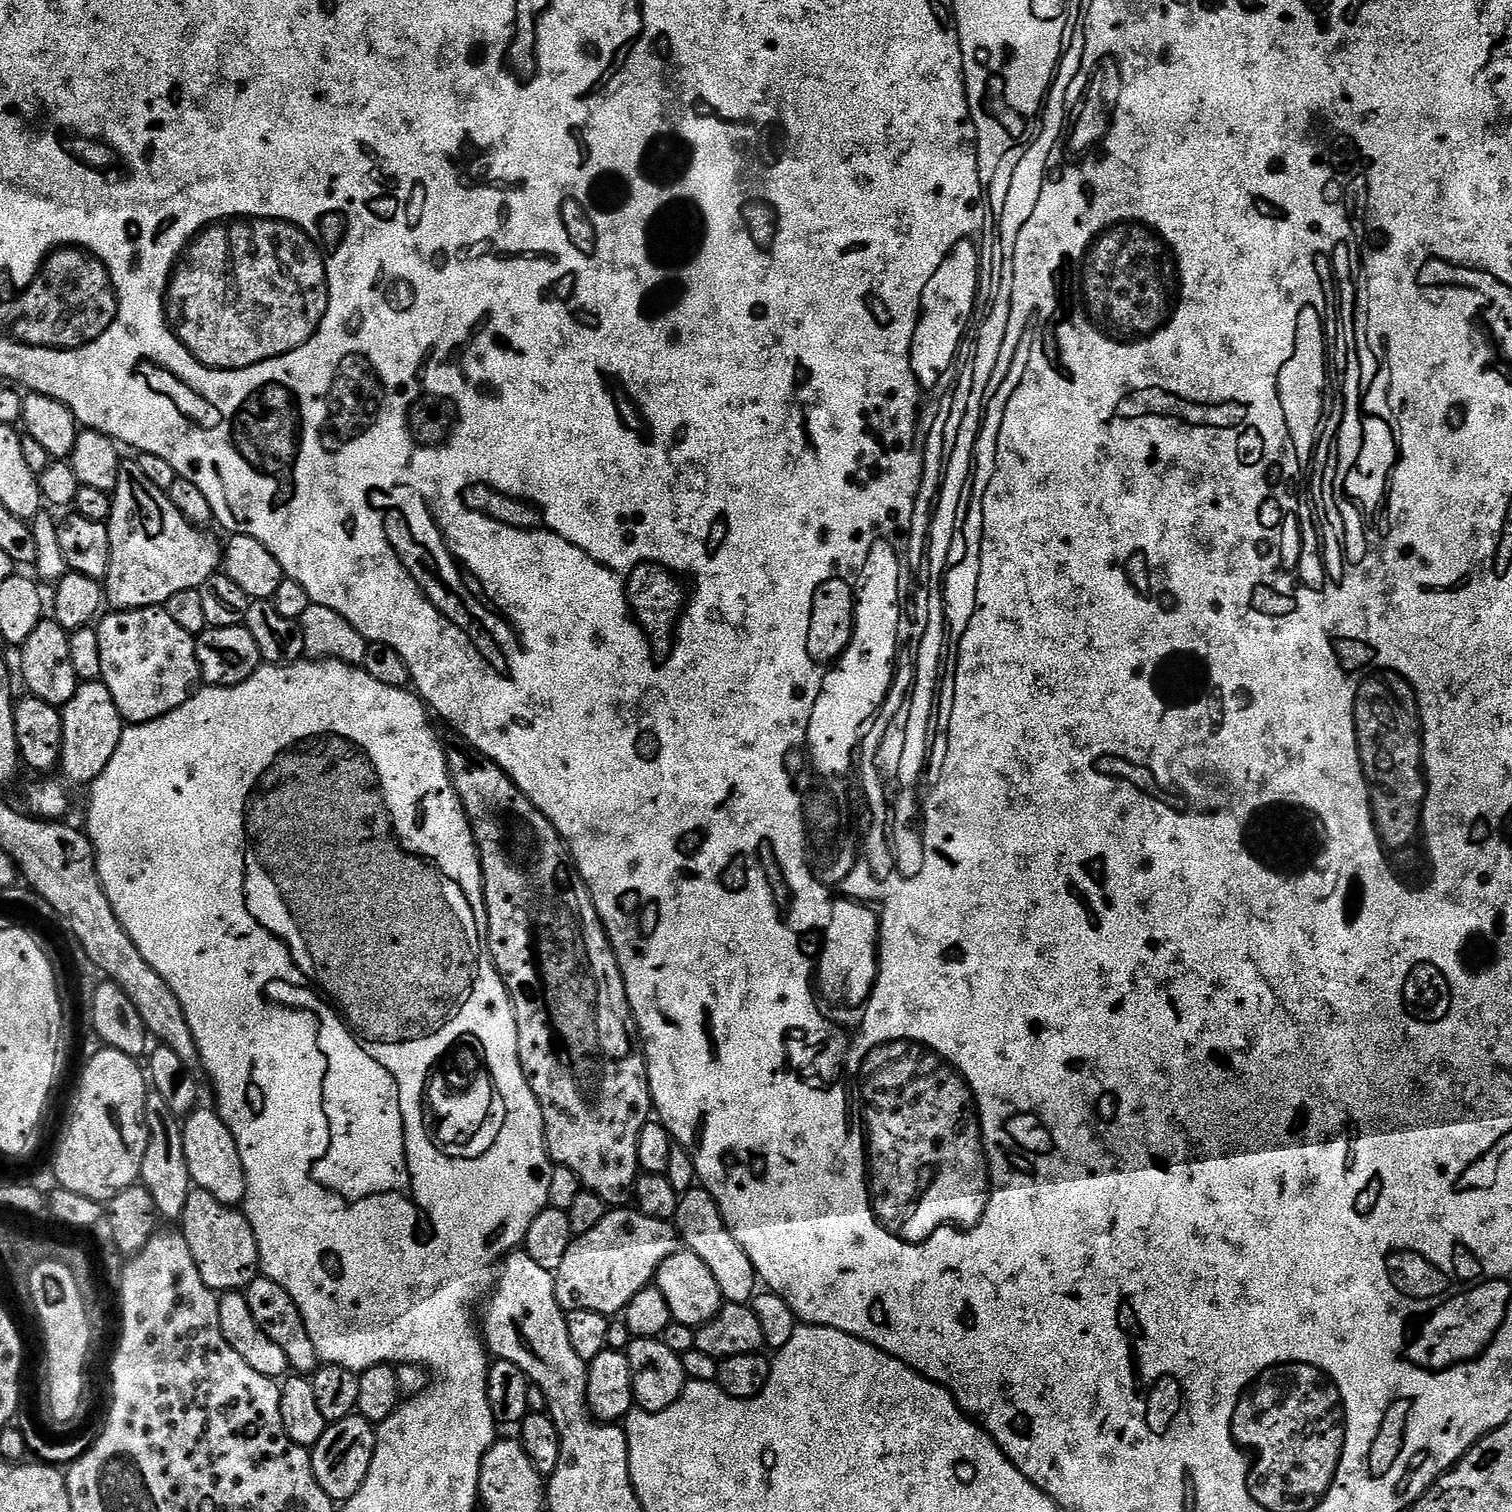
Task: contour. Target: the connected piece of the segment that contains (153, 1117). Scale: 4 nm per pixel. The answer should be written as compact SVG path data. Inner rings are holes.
M149 1091L146 1102L146 1126L148 1127L148 1145L146 1158L142 1158L142 1170L139 1183L150 1190L150 1198L154 1198L154 1206L160 1211L165 1221L179 1221L186 1210L186 1198L193 1190L190 1170L186 1166L186 1150L184 1149L184 1129L181 1117L170 1110L170 1105L162 1099L162 1094Z

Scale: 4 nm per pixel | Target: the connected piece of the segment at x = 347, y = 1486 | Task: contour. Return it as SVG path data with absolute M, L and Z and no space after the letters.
M359 1414L347 1416L342 1422L329 1425L316 1447L311 1449L314 1478L333 1502L350 1499L362 1486L370 1470L372 1452L376 1449L376 1428Z

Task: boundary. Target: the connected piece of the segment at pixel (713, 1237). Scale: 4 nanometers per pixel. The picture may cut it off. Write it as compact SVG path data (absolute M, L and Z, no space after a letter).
M699 1186L683 1193L678 1202L676 1230L680 1234L683 1247L687 1251L698 1254L702 1262L710 1269L710 1274L718 1282L718 1290L729 1304L748 1304L758 1291L758 1277L750 1258L746 1258L746 1250L734 1242L734 1234L726 1226L722 1214L718 1210L718 1202L705 1188Z

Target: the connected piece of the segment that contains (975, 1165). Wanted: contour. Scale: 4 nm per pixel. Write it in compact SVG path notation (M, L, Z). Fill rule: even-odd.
M979 1119L965 1122L956 1132L952 1148L944 1163L935 1169L932 1185L923 1189L904 1222L902 1239L906 1244L921 1244L940 1228L953 1227L961 1230L976 1227L988 1205L990 1177L988 1155L984 1152L984 1137L980 1134Z

